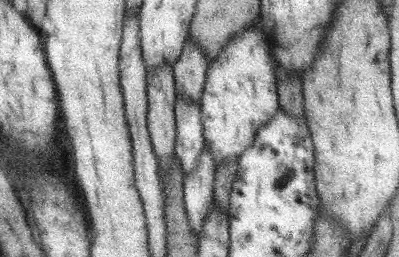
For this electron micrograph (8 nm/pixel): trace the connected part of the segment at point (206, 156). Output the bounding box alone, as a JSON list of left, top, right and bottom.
[185,147,216,238]

